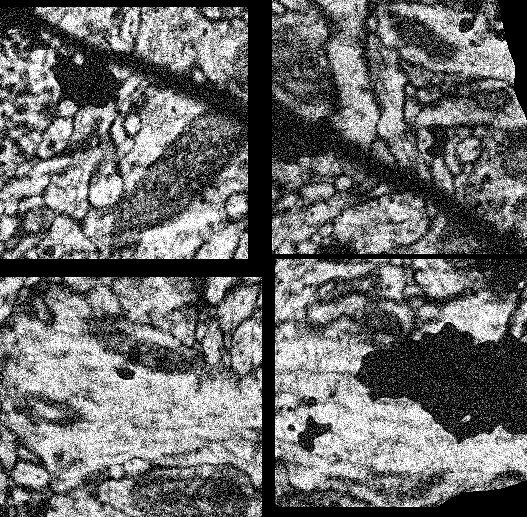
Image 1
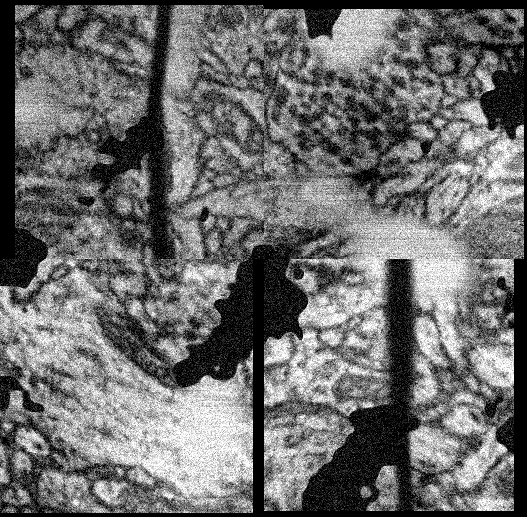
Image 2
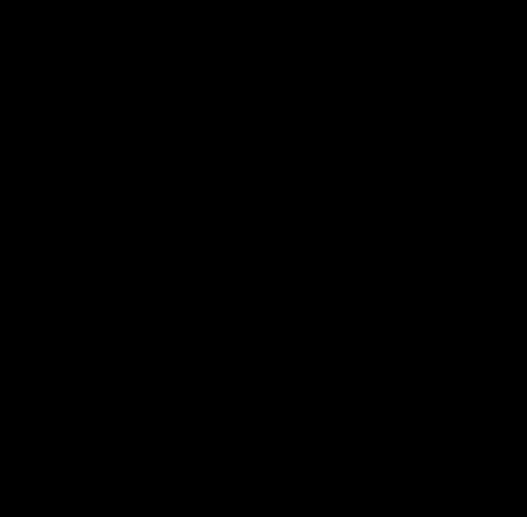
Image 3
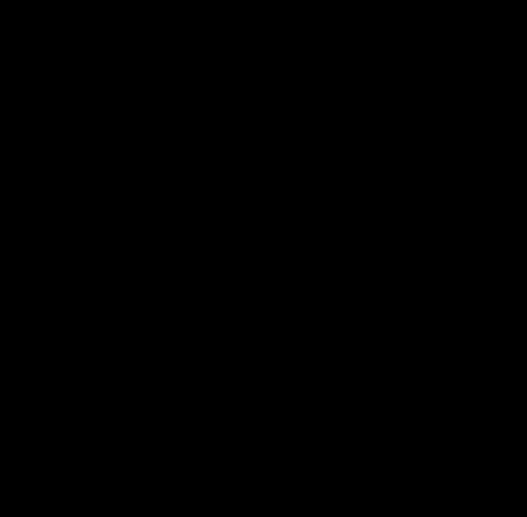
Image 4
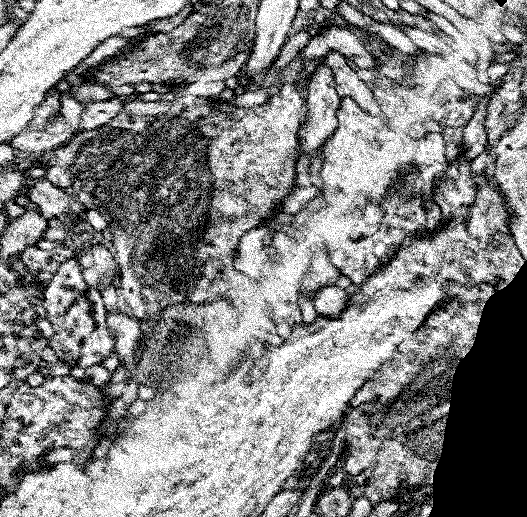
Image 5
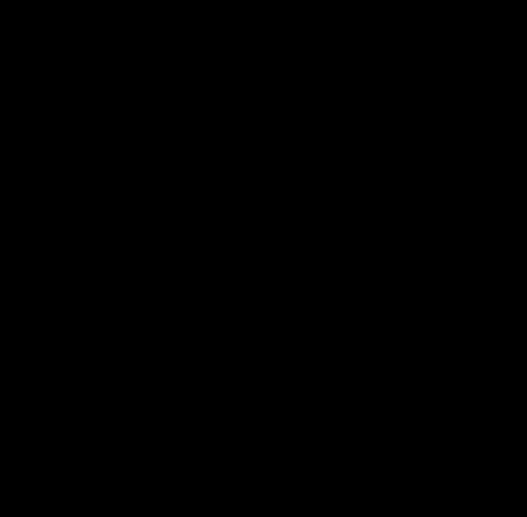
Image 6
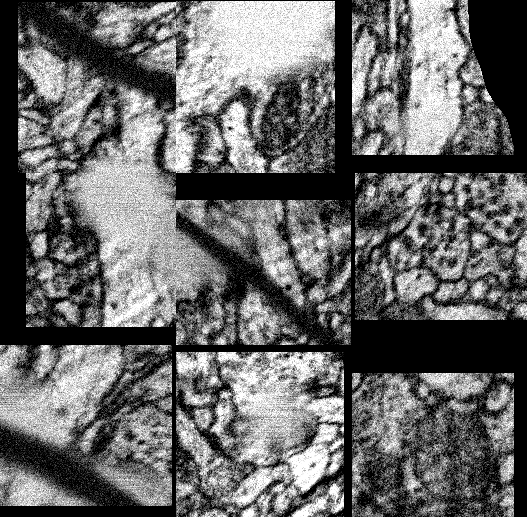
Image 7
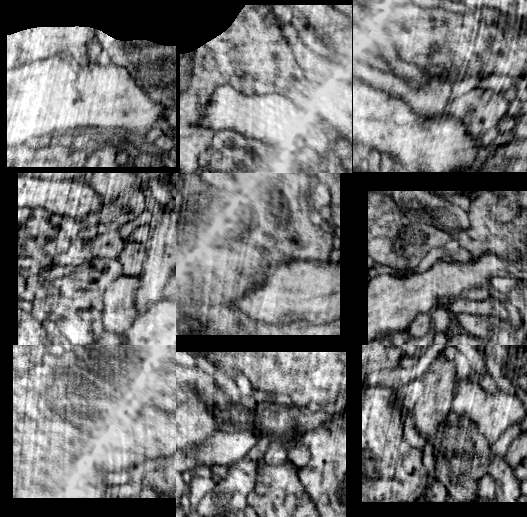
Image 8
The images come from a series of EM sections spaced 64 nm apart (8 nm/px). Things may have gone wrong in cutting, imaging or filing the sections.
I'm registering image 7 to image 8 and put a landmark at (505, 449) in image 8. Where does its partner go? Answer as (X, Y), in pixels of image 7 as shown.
(278, 479)

